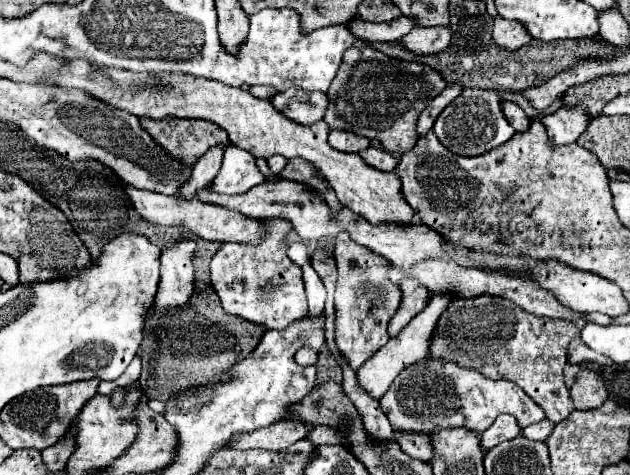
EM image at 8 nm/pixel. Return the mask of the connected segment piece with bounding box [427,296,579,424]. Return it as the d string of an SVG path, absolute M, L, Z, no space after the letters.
M477 296L477 298L457 298L451 300L443 316L439 316L439 324L431 336L431 346L427 352L429 360L443 360L459 364L461 368L473 368L487 378L507 378L519 384L543 410L551 424L563 422L575 408L573 400L563 382L563 366L567 364L567 346L573 338L579 336L579 328L569 320L535 316L513 302L499 296Z

